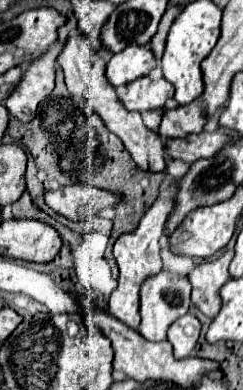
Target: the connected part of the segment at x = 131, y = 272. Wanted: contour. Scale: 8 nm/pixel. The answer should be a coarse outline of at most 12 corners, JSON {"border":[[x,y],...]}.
{"border":[[162,199],[114,243],[120,267],[108,311],[138,329],[138,297],[162,271],[160,239],[172,203]]}

